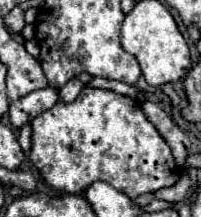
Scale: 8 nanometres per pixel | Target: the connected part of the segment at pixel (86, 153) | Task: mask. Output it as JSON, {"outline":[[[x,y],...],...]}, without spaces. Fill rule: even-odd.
{"outline":[[[85,86],[73,102],[55,104],[51,110],[33,118],[33,148],[29,160],[55,190],[65,194],[83,194],[93,182],[103,180],[115,190],[127,194],[129,198],[137,198],[139,194],[157,192],[165,186],[173,186],[181,174],[181,170],[177,170],[169,144],[145,118],[139,100],[93,86]]]}

